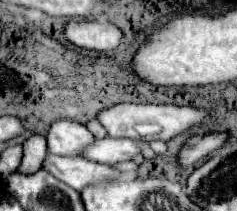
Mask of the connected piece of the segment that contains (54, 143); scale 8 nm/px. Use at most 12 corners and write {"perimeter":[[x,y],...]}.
{"perimeter":[[78,121],[48,129],[48,153],[80,155],[94,135]]}

